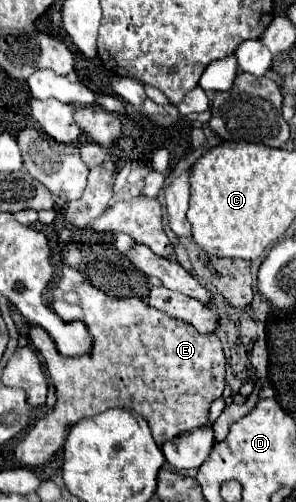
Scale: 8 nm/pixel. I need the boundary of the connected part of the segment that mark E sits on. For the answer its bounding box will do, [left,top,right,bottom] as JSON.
[16,284,226,466]

